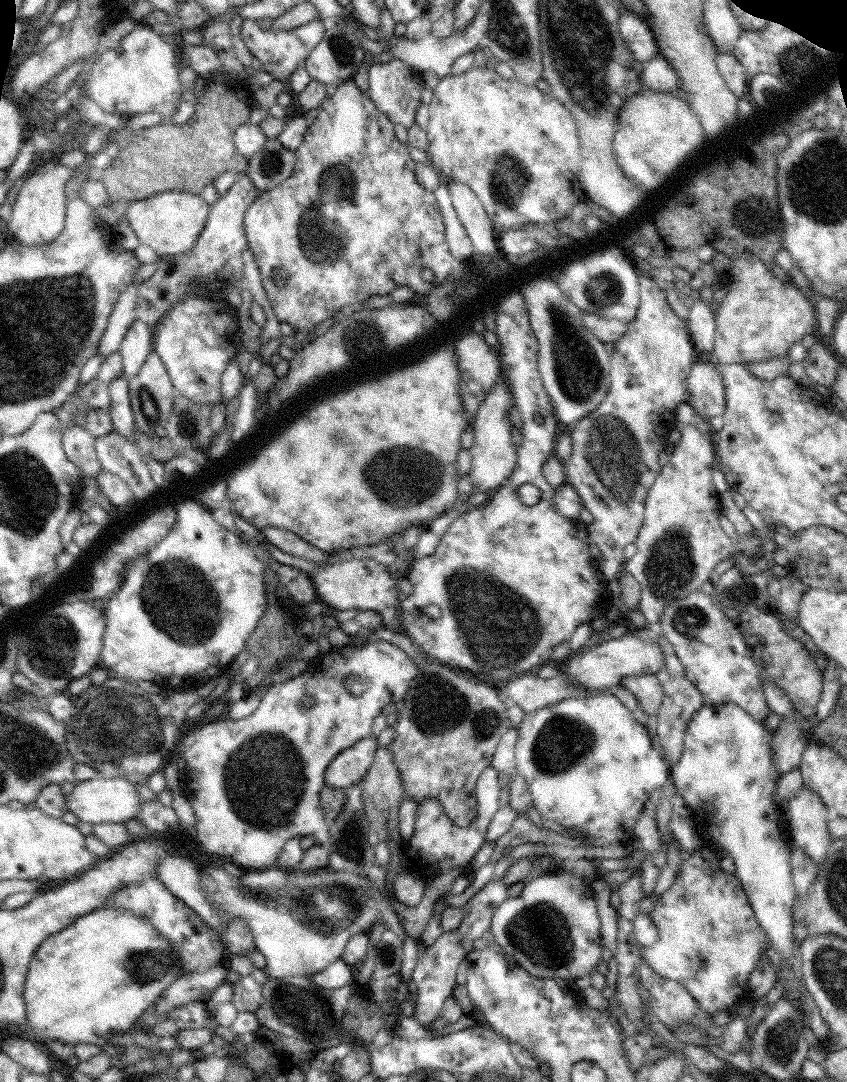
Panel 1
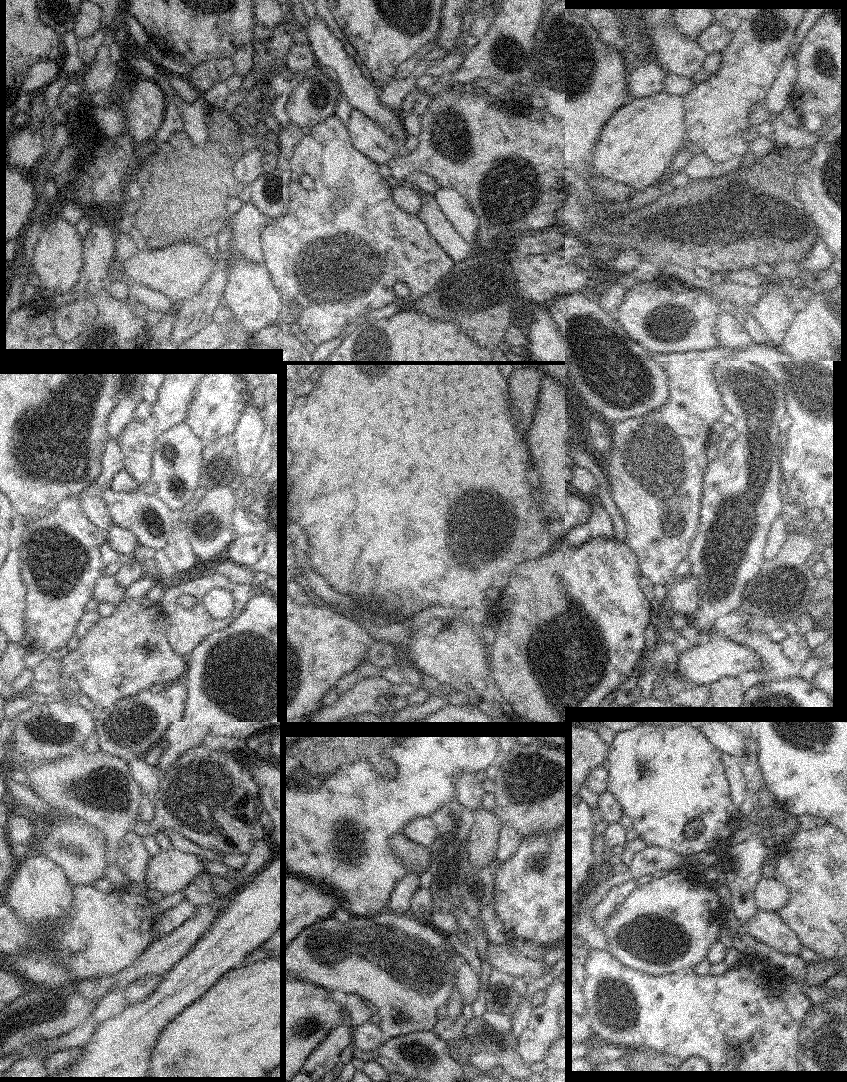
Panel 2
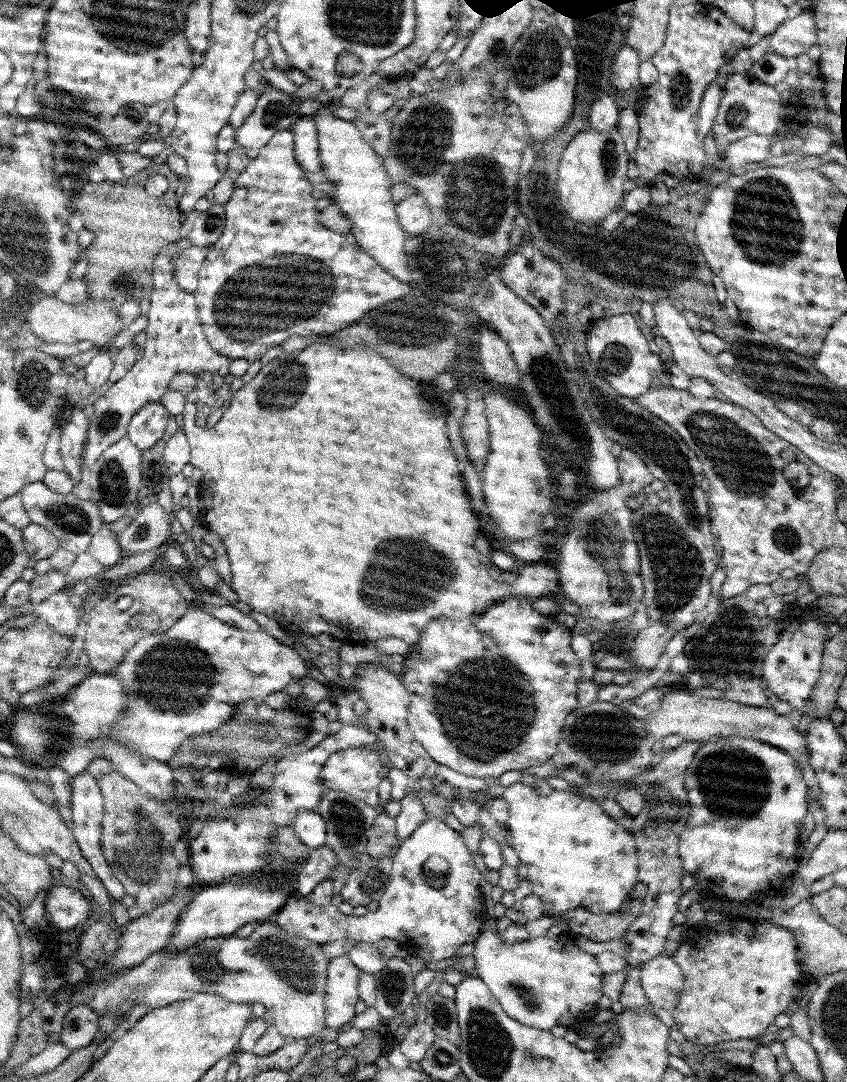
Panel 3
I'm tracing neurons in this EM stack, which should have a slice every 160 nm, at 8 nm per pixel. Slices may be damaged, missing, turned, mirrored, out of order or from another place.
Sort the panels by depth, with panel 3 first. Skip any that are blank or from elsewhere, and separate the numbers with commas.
3, 2, 1

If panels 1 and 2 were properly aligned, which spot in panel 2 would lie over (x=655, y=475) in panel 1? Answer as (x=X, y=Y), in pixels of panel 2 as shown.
(x=704, y=481)

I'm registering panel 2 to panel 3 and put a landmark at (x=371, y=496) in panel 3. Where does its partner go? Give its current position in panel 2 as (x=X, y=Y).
(x=454, y=459)

